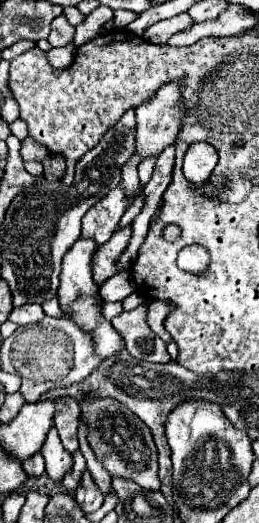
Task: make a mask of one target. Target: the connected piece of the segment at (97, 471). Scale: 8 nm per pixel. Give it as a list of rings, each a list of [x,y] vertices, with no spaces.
[[[80,422],[80,434],[78,434],[78,438],[80,438],[80,452],[84,454],[84,458],[86,458],[86,462],[88,462],[88,472],[92,474],[92,478],[94,478],[94,482],[98,484],[98,488],[102,488],[102,494],[108,494],[110,492],[110,474],[104,470],[104,466],[98,462],[98,458],[94,456],[94,452],[90,450],[90,444],[88,444],[88,440],[86,440],[86,434],[88,434],[88,430],[86,430],[86,424],[84,422]]]

